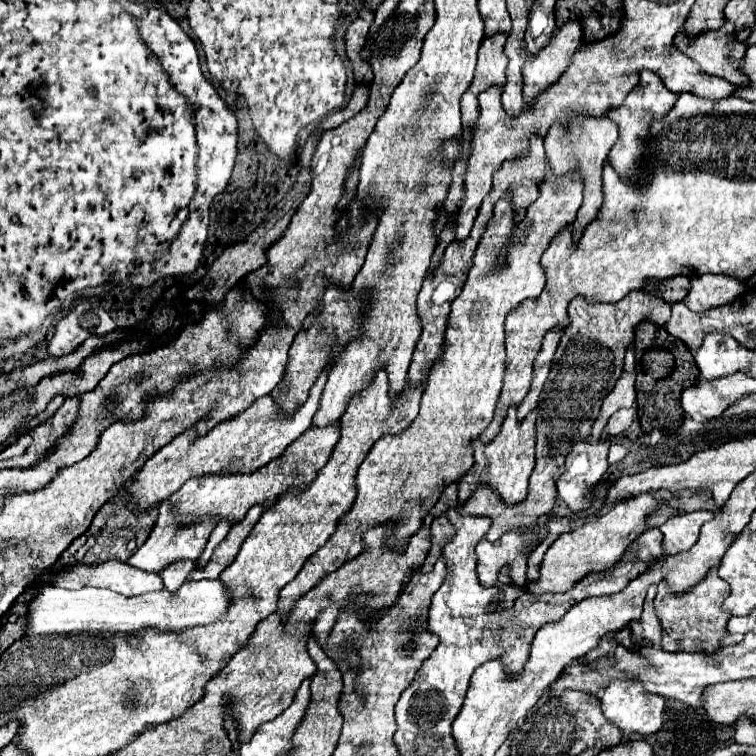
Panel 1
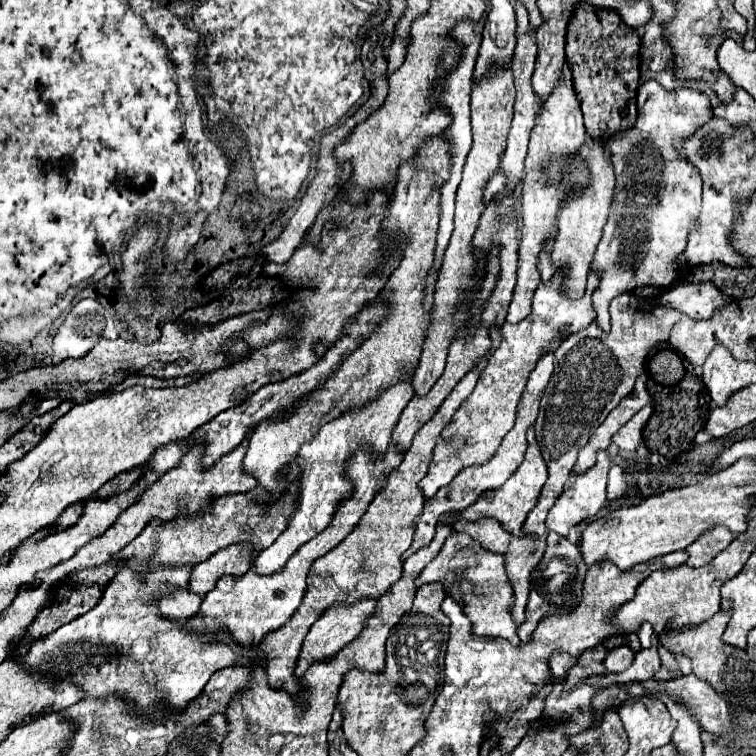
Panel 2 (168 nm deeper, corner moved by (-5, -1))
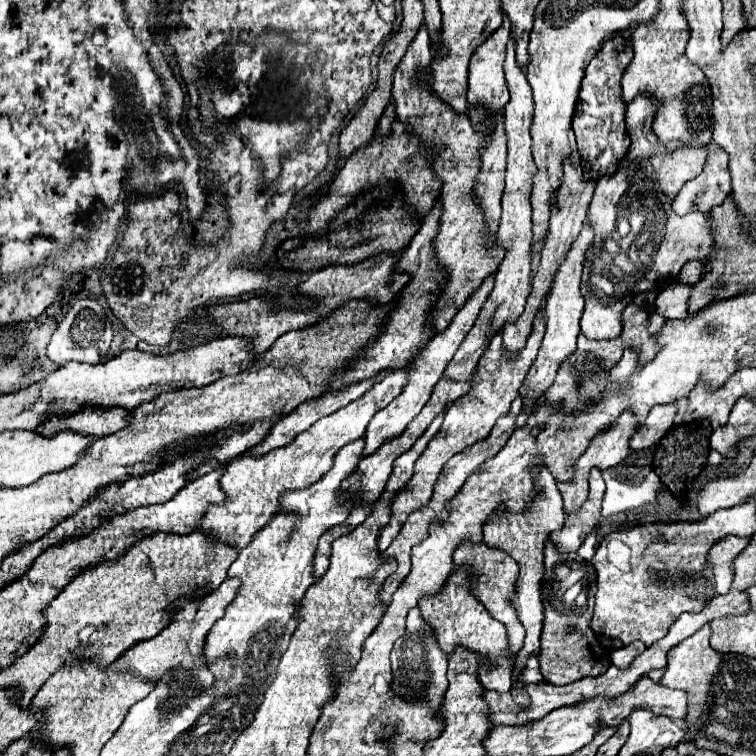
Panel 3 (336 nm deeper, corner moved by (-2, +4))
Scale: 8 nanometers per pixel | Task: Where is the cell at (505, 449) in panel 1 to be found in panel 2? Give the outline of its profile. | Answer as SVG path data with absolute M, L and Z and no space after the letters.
M533 429L527 433L527 441L529 441L529 447L527 447L527 453L525 453L525 459L523 463L515 469L515 473L505 481L505 485L501 485L499 489L495 491L485 491L475 505L467 507L465 511L461 511L461 517L467 519L467 521L477 521L477 519L495 519L507 533L511 535L517 535L517 537L523 537L523 523L527 519L527 513L535 507L537 499L539 499L539 493L541 493L541 487L545 485L549 473L547 473L547 463L545 459L541 457L541 451L537 447L537 441L535 441L535 435L533 435Z

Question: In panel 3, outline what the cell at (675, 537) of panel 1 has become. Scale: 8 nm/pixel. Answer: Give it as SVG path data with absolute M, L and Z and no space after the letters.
M720 538L716 546L708 552L708 564L712 566L714 580L718 584L718 594L728 594L730 582L732 582L732 558L744 550L748 544L748 538Z

